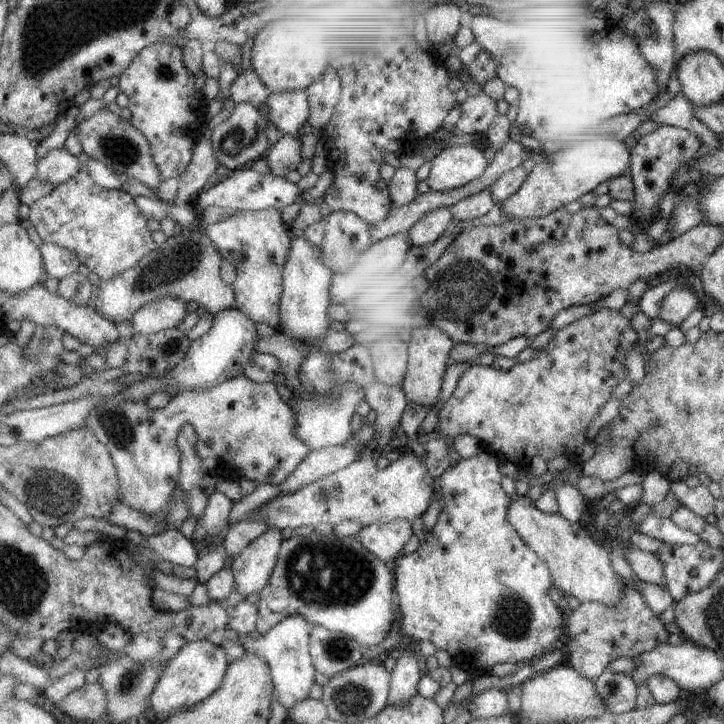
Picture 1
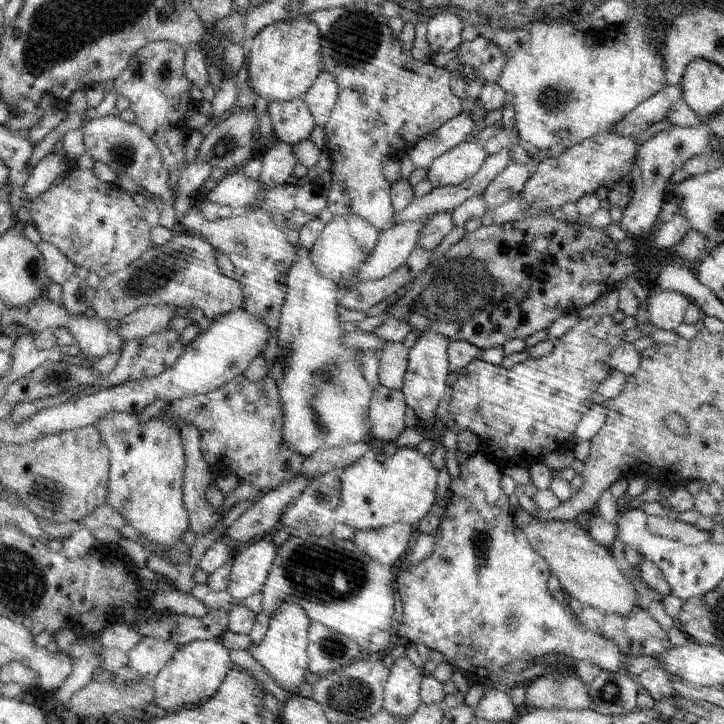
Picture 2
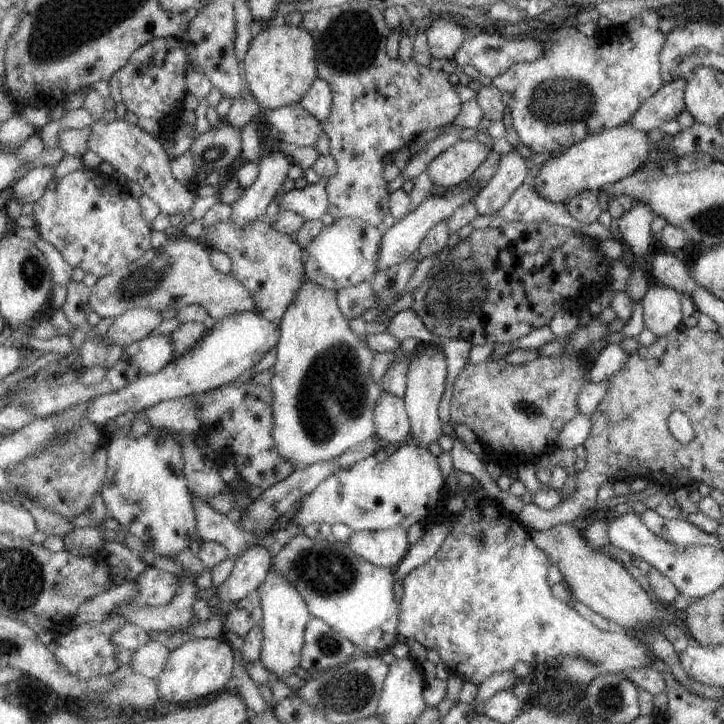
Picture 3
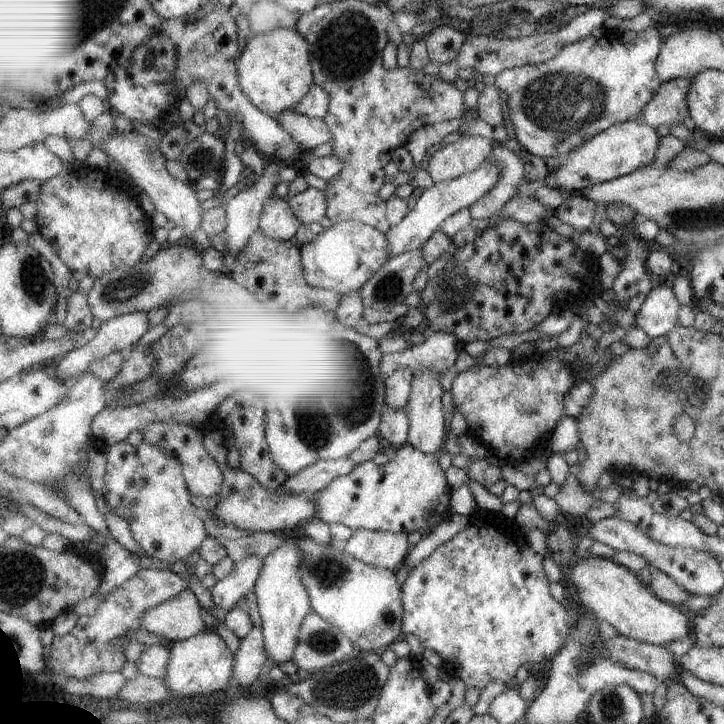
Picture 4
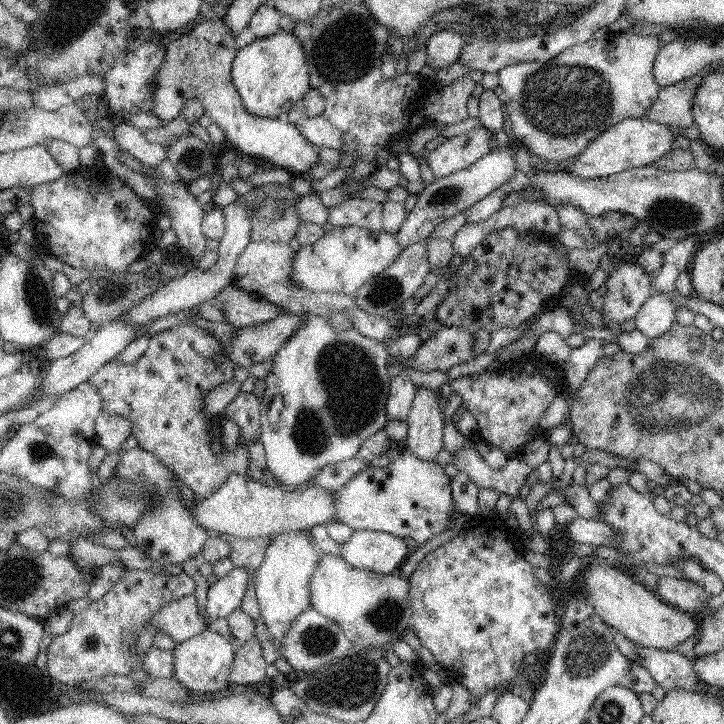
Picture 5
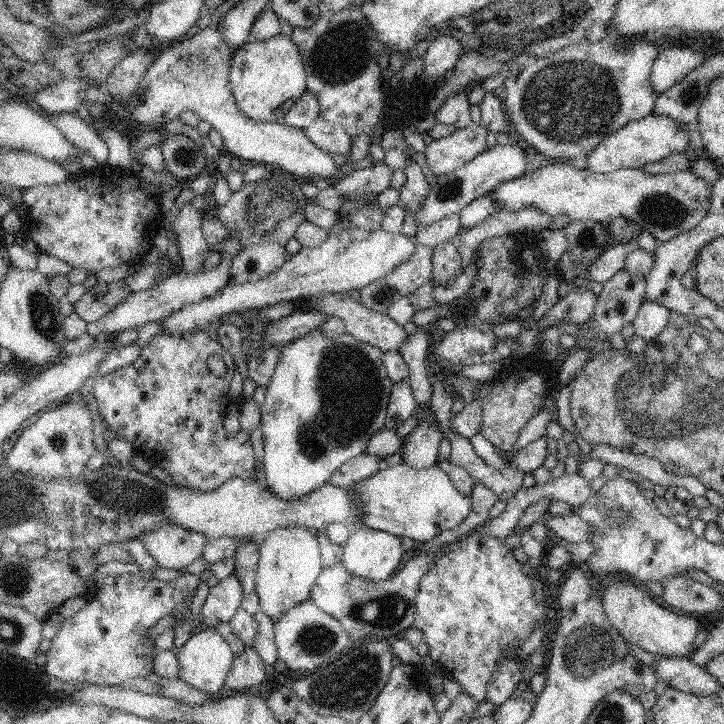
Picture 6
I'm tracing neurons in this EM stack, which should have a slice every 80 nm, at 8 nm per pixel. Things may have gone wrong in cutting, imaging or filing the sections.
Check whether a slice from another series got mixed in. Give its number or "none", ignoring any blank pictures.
none

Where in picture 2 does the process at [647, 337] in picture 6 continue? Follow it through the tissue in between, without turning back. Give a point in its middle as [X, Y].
[665, 310]

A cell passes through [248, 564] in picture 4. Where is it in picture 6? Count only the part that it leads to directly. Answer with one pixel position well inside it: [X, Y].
[226, 599]

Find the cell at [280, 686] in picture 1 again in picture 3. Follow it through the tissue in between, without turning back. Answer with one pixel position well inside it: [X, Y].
[287, 615]

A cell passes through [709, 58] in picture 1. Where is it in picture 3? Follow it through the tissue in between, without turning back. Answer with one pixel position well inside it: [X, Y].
[711, 96]

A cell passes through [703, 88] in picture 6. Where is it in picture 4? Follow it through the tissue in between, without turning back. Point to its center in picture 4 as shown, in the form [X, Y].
[670, 105]

